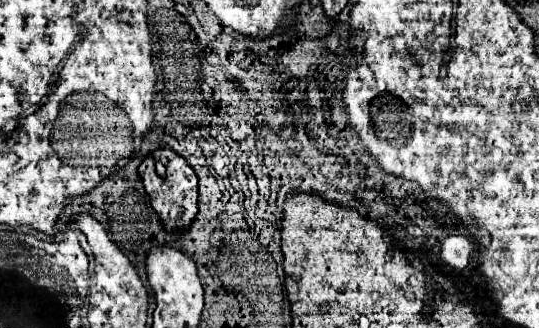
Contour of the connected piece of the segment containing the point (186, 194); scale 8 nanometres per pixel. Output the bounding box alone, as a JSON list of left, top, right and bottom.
[139,149,197,233]

